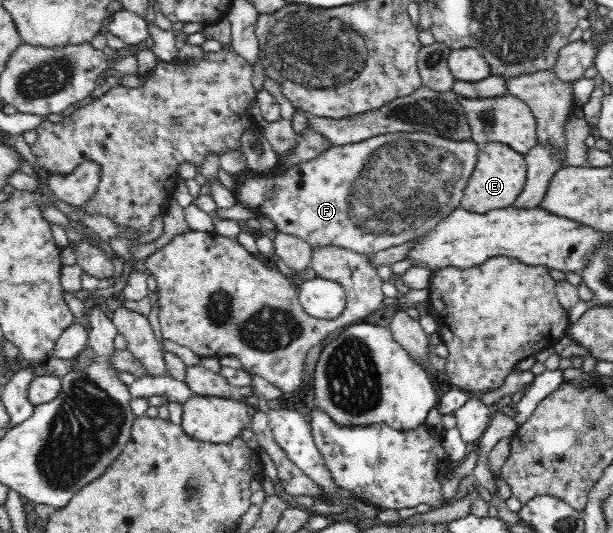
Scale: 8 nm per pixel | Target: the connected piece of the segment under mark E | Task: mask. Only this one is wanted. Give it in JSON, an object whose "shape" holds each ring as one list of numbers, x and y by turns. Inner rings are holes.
{"shape":[[499,142,480,144,477,163,464,191,460,207,469,212,485,214,489,210,514,204,526,184,527,162,525,156]]}

